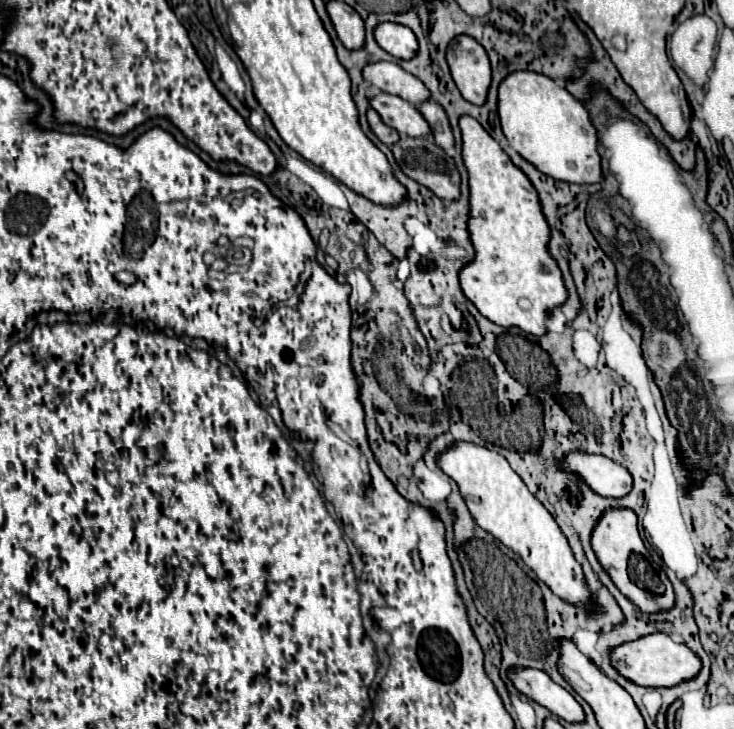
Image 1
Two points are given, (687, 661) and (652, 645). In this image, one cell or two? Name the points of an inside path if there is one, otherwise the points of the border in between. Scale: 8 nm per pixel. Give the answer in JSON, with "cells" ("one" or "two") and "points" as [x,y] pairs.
{"cells":"one","points":[[670,648]]}

